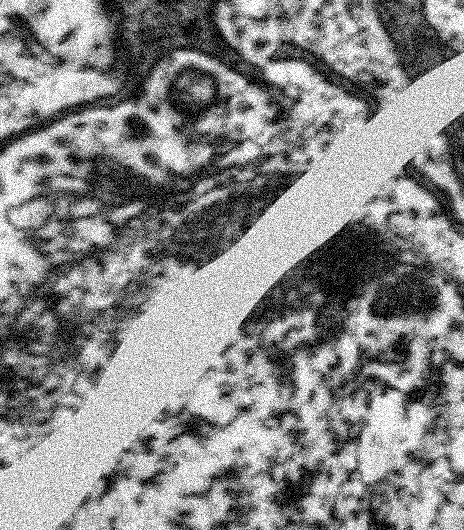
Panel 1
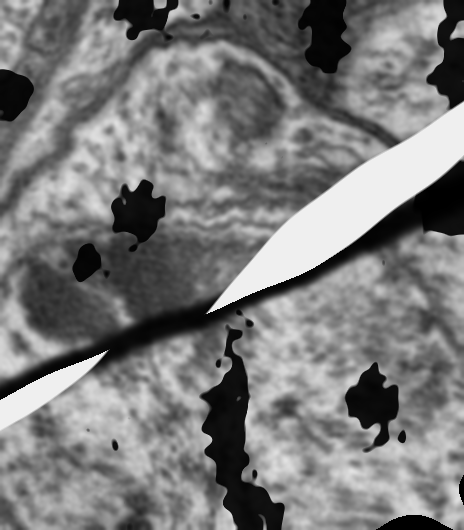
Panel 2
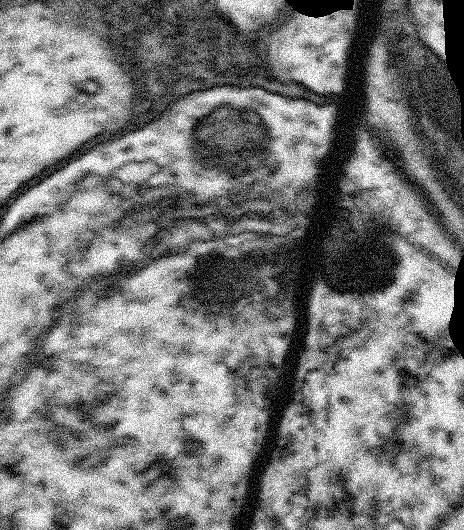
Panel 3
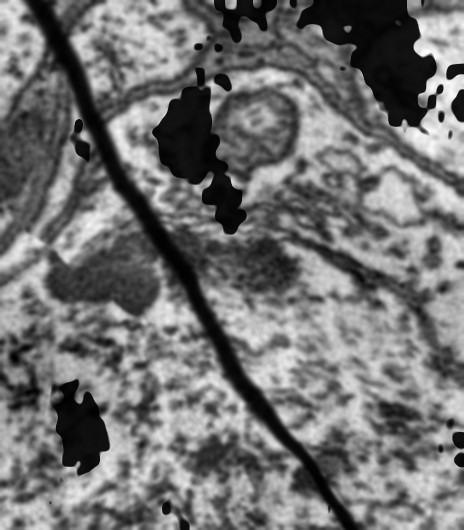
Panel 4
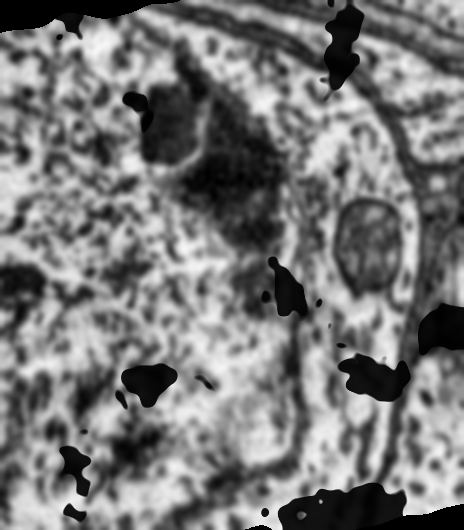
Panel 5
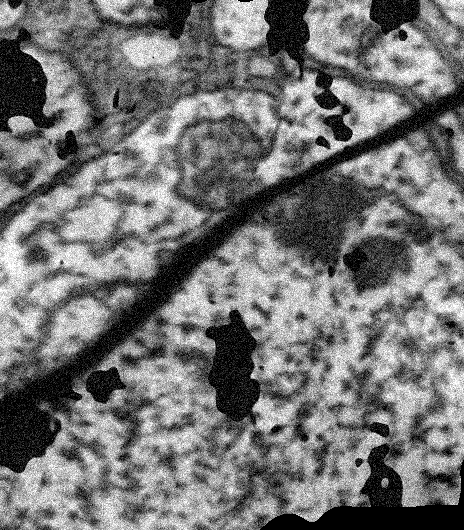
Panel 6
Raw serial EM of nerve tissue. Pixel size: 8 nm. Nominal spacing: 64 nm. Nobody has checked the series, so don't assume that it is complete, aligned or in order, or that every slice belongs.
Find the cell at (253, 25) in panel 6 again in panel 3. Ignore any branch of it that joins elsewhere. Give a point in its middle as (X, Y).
(252, 0)

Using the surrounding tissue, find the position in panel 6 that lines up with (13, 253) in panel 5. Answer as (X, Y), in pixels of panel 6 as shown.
(295, 462)

